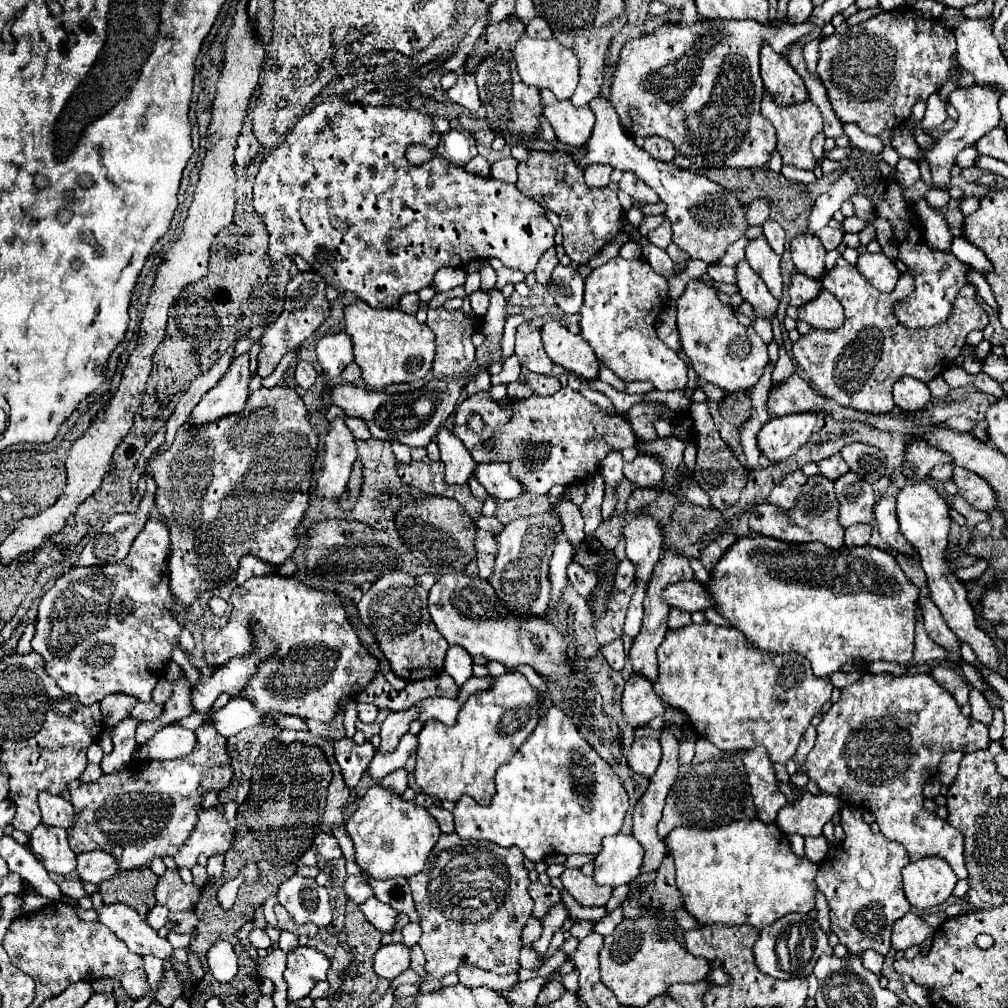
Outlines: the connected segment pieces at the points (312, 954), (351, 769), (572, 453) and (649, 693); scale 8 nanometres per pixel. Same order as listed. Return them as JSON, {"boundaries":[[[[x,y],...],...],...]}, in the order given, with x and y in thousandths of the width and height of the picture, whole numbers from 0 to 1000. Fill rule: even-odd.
{"boundaries":[[[[294,939],[294,943],[286,945],[286,957],[282,963],[282,971],[286,975],[286,991],[296,993],[304,989],[312,975],[323,973],[325,959],[327,953],[313,941]]],[[[339,731],[337,735],[331,737],[331,749],[339,763],[341,777],[345,783],[351,783],[355,779],[357,771],[365,765],[371,745],[373,743],[367,735],[363,735],[361,739],[353,739],[349,733]]],[[[558,384],[546,394],[528,392],[526,396],[504,398],[500,402],[492,400],[482,388],[472,390],[452,404],[448,430],[464,443],[472,459],[504,459],[506,471],[528,491],[542,491],[548,481],[581,477],[593,467],[597,455],[605,447],[617,447],[631,441],[631,432],[621,416],[597,410],[589,400],[581,398],[565,384]],[[468,410],[476,412],[480,418],[476,430],[470,430],[464,424]]],[[[629,668],[627,674],[621,676],[617,688],[617,705],[627,721],[637,721],[653,709],[661,715],[669,715],[675,723],[683,719],[683,711],[671,703],[659,701],[659,697],[655,697],[655,691],[647,684],[647,676],[633,668]]]]}

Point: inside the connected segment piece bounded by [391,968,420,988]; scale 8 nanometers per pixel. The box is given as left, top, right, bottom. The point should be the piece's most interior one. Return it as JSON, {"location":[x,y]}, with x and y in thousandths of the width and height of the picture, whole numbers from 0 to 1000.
{"location":[406,968]}

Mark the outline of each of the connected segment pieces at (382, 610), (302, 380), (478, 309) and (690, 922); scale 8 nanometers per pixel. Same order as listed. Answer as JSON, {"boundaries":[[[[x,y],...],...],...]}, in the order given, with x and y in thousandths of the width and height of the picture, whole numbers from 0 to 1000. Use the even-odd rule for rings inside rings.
{"boundaries":[[[[389,566],[379,570],[353,598],[357,616],[371,628],[379,648],[389,660],[389,666],[403,676],[415,676],[440,666],[444,638],[433,626],[423,596],[425,586],[413,578],[411,570],[405,570],[401,566]]],[[[296,358],[294,362],[294,378],[300,386],[308,386],[313,378],[313,366],[306,358]]],[[[474,287],[474,289],[472,289],[472,291],[468,291],[468,295],[466,295],[466,303],[468,303],[468,309],[470,309],[472,313],[480,314],[480,313],[482,313],[482,307],[484,307],[484,299],[486,299],[484,291]]],[[[679,902],[671,904],[671,916],[673,916],[679,924],[683,924],[683,922],[692,922],[692,920],[694,920],[694,916],[692,916],[683,904],[679,904]]]]}

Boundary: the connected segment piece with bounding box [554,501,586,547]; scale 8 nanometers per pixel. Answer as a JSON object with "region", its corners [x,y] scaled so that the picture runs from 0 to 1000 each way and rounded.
{"region":[[[562,497],[552,501],[550,505],[554,511],[558,511],[558,519],[560,519],[560,533],[567,539],[567,543],[573,543],[579,537],[579,517],[575,513],[575,503]]]}

